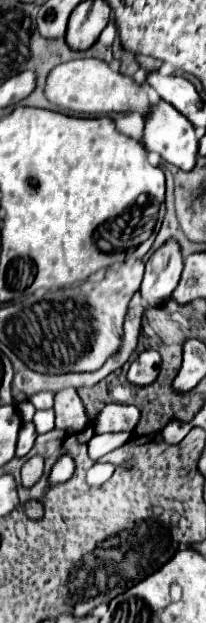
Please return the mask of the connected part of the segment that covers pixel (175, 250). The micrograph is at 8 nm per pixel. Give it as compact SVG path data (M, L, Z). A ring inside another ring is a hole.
M168 241L148 259L140 295L148 301L150 307L164 305L164 301L172 299L172 293L180 281L180 273L182 273L180 247L176 241Z

